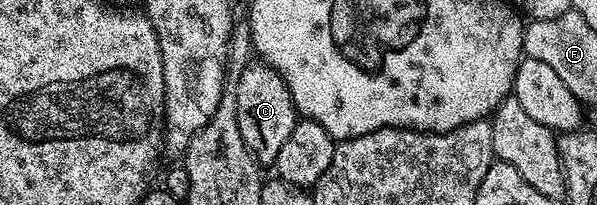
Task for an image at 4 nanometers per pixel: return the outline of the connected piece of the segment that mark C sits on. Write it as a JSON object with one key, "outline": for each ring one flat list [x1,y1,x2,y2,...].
{"outline":[[261,60,251,61,236,75,238,87,233,87,236,96,236,112,240,136,244,136,244,144,254,157,262,164,273,164,280,148,284,148,284,140,292,136,292,128,296,121,294,101,288,92,288,84,276,72]]}

